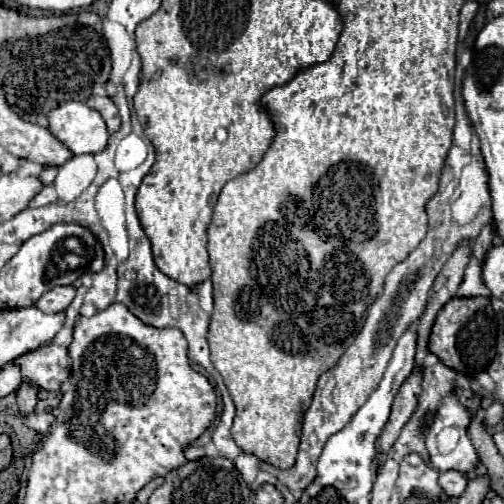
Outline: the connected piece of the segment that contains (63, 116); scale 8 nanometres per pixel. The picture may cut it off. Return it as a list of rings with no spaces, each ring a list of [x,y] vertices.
[[[64,102],[48,114],[50,132],[74,154],[96,154],[108,146],[102,116],[84,102]]]

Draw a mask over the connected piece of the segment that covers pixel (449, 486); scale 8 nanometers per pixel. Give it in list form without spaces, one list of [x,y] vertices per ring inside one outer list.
[[[448,470],[448,472],[440,474],[440,486],[442,486],[444,494],[452,500],[458,500],[464,494],[466,484],[468,484],[468,478],[456,470]]]

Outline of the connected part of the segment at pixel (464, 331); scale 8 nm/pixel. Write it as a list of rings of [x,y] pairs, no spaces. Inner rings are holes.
[[[452,298],[436,316],[428,340],[428,350],[436,354],[438,360],[444,362],[448,368],[464,374],[466,378],[474,378],[478,372],[486,370],[488,364],[494,362],[496,334],[498,318],[488,298]]]

